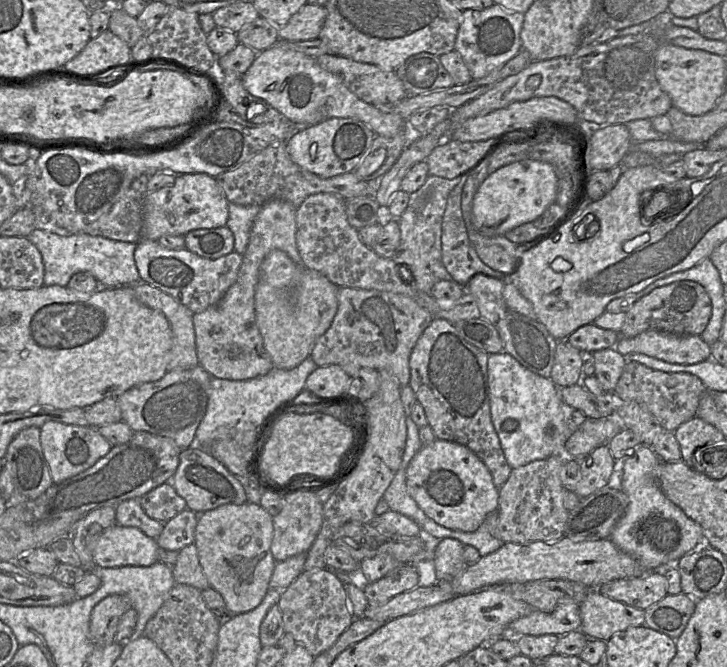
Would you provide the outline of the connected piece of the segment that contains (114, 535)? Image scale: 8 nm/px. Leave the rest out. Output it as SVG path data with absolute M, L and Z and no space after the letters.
M113 525L99 536L93 550L95 566L150 566L158 562L159 546L139 528Z

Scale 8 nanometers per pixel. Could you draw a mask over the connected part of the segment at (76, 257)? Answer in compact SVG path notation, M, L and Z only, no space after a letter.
M40 229L32 231L27 238L42 255L44 286L67 287L71 277L78 272L91 273L101 287L132 286L140 281L134 260L137 243L116 241L86 233L60 235Z

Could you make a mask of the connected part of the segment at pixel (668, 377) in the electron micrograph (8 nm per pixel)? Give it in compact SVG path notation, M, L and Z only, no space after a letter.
M627 361L610 399L636 402L647 409L664 430L674 432L682 423L696 416L701 397L707 392L703 382L686 372L663 372L635 361Z

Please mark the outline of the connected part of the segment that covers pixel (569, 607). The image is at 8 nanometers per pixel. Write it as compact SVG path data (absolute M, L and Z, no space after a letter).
M564 599L562 603L558 603L552 612L543 612L537 609L533 609L528 615L520 617L513 622L511 622L506 628L506 636L507 638L516 638L524 635L546 635L553 634L557 636L565 635L574 630L580 630L581 626L581 617L579 613L579 605L575 603L572 599Z

